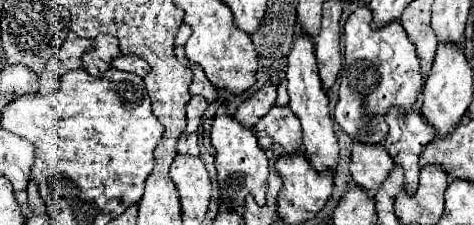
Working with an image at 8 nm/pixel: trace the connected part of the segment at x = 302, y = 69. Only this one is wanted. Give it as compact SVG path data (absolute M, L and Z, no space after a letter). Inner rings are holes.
M299 34L291 46L289 54L289 68L287 68L287 92L289 92L289 108L293 114L301 120L303 128L303 154L311 162L311 166L317 172L331 170L335 172L337 162L339 162L339 144L333 132L333 120L329 116L329 98L319 82L319 72L317 72L317 60L315 60L315 48L305 34Z

